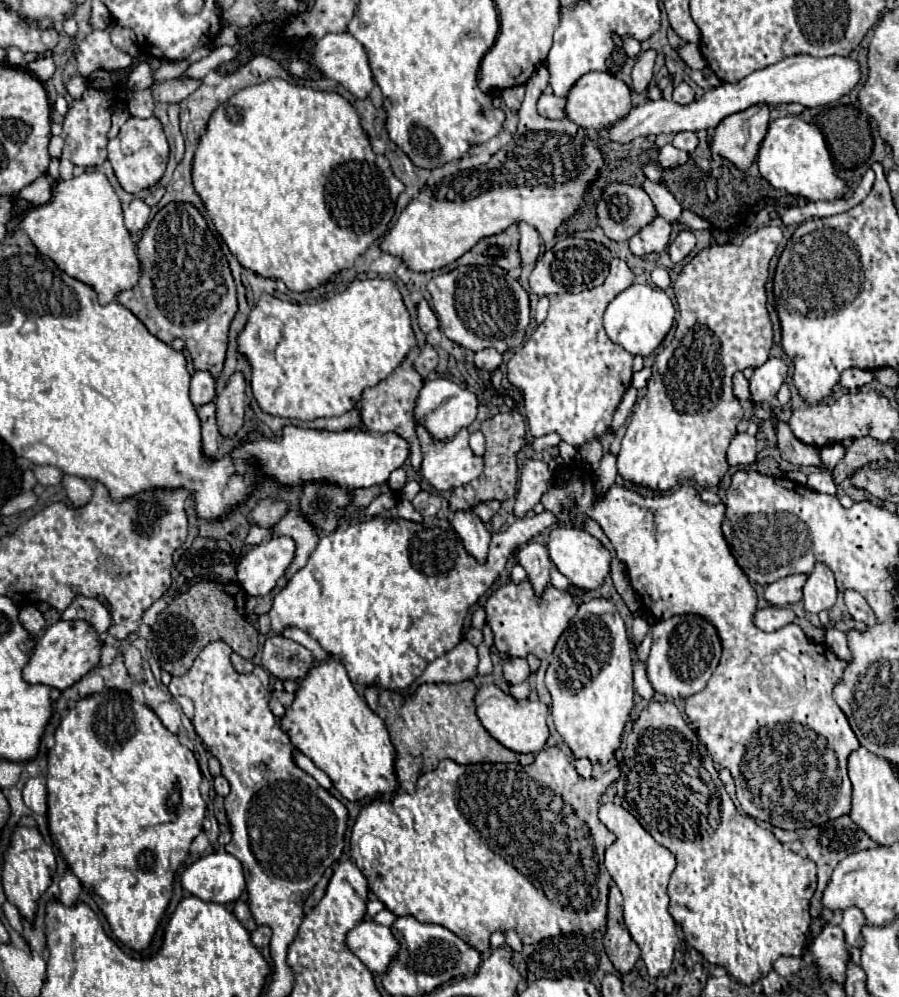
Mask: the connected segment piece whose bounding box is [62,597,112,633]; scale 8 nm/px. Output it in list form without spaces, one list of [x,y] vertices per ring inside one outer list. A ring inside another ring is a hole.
[[[76,597],[72,605],[62,613],[64,621],[76,621],[82,619],[90,623],[90,627],[98,633],[106,631],[112,623],[108,609],[98,601],[98,599],[88,599],[88,597]]]

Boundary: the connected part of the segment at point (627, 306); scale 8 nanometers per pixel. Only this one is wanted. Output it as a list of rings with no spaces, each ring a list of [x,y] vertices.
[[[632,283],[628,289],[624,289],[620,295],[616,295],[616,299],[608,305],[608,309],[604,313],[604,329],[606,329],[608,337],[614,343],[622,345],[628,353],[646,357],[662,343],[662,339],[666,337],[666,333],[670,331],[670,327],[674,323],[674,315],[676,315],[676,309],[674,309],[670,297],[662,289]]]

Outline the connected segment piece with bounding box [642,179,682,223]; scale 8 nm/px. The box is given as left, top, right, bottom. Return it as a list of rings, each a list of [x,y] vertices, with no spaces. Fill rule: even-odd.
[[[644,179],[642,189],[650,195],[658,215],[668,219],[670,223],[676,223],[676,219],[678,219],[678,215],[682,211],[682,205],[674,199],[674,195],[666,187],[662,187],[662,185],[658,185],[658,183],[650,181],[650,179]]]

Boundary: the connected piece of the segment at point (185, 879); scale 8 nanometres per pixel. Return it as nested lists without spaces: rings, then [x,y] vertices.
[[[210,853],[200,857],[180,875],[182,887],[212,903],[234,903],[246,883],[240,861],[230,853]]]

